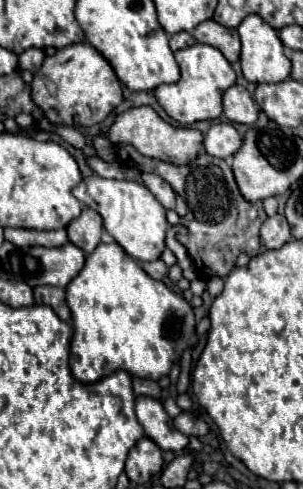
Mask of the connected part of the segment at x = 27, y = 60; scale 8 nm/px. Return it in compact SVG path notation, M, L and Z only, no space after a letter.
M31 48L31 50L25 50L21 56L19 56L19 66L23 70L29 70L35 74L35 70L39 70L39 66L43 64L43 58L45 58L45 52L41 48Z

